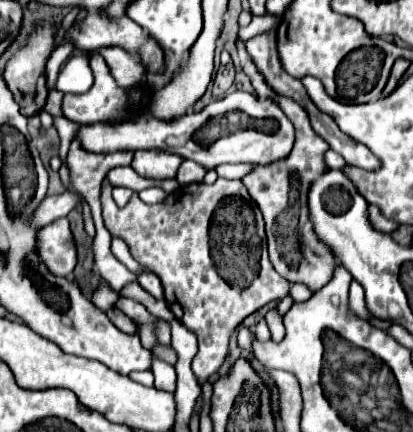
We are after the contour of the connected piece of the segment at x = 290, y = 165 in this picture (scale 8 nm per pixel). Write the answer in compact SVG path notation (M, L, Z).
M246 57L246 61L244 61L244 73L250 77L250 81L256 89L256 95L260 99L272 97L274 101L280 103L282 111L288 115L288 119L296 127L296 143L294 143L292 153L286 159L282 159L278 163L264 165L264 167L254 167L242 179L242 183L248 189L248 195L252 197L252 201L256 201L258 209L264 215L268 253L270 253L270 261L272 261L274 269L290 283L304 283L312 291L318 291L320 287L324 287L332 279L332 273L338 265L338 259L332 253L332 249L328 249L328 245L324 245L316 237L316 233L312 229L312 221L308 217L308 189L312 187L312 181L316 181L316 177L322 177L328 171L328 165L324 163L324 153L330 147L324 145L324 141L320 141L320 137L314 133L306 111L296 101L276 95L264 83L264 77L258 73L258 69L250 57Z

